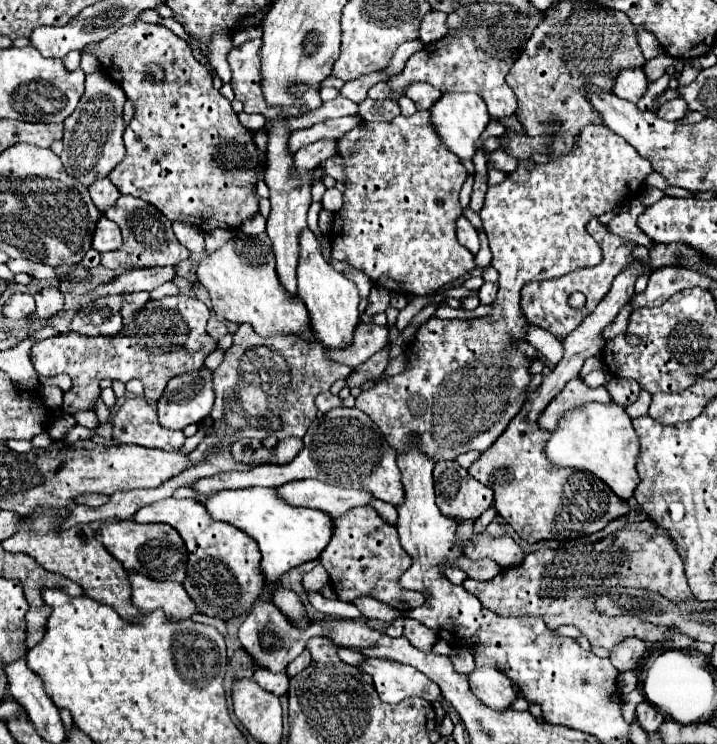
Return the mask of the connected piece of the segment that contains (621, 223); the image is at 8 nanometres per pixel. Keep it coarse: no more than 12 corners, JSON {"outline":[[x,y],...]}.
{"outline":[[632,201],[628,213],[612,217],[610,233],[630,239],[636,245],[652,247],[650,237],[638,229],[636,219],[644,205]]}

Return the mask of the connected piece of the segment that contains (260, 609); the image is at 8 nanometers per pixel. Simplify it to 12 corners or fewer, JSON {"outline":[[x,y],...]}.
{"outline":[[256,601],[238,631],[242,649],[282,673],[320,625],[292,627],[274,603]]}

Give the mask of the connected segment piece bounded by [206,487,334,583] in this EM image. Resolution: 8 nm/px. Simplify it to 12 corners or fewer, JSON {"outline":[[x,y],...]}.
{"outline":[[234,489],[206,509],[260,547],[268,583],[314,561],[334,519],[274,489]]}

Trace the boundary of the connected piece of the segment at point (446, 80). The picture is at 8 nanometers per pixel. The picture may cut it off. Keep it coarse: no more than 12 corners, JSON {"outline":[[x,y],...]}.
{"outline":[[472,21],[414,53],[390,79],[394,99],[426,81],[484,99],[494,119],[514,115],[506,85],[514,55],[486,57]]}

